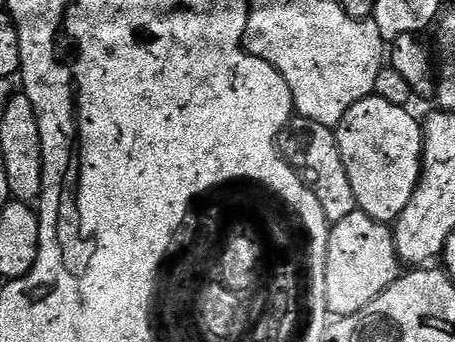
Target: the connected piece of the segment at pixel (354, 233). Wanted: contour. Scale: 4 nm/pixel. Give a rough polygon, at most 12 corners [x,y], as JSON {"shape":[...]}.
{"shape":[[363,210],[333,223],[321,297],[360,312],[400,276],[393,229]]}

